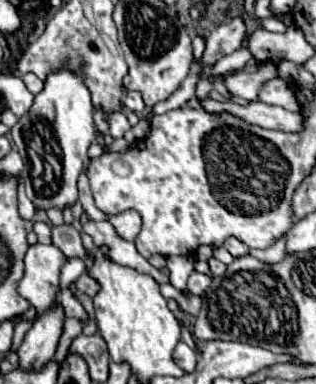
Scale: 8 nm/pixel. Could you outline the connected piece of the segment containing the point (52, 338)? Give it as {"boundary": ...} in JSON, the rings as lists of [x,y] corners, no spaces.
{"boundary":[[[62,306],[46,310],[42,316],[38,316],[32,324],[32,330],[26,334],[24,342],[16,350],[20,358],[18,368],[44,368],[44,364],[48,364],[48,360],[52,360],[54,356],[54,350],[62,334],[62,324]]]}

